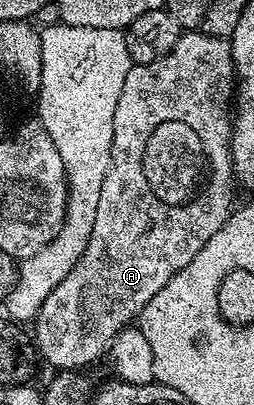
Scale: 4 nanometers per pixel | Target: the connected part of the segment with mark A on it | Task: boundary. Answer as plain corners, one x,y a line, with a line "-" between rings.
201,29
184,30
179,36
177,45
173,45
173,49
169,49
169,53
165,53
160,59
154,59
148,63
134,64
129,69
113,117
111,168
101,185
101,202
97,204
93,233
89,237
77,265
73,265
73,269
60,281
57,289
53,289
49,293
49,297
45,297
41,309
33,320
33,328
35,327
33,342
38,358
42,362
44,359
49,366
55,367
54,369
59,371
79,371
87,369
83,367
97,362
102,355
106,356
115,346
115,340
118,339
120,333
138,320
145,305
149,305
149,301
153,301
153,297
157,297
157,293
161,293
161,289
165,289
165,285
169,285
169,281
174,275
181,269
185,269
185,265
189,265
189,261
193,261
193,257
197,257
197,253
201,253
201,249
205,249
205,241
209,241
209,237
213,237
213,233
217,233
217,229
221,229
221,225
233,210
231,198
235,195
235,187
237,188
235,166
231,160
233,96
236,91
235,62
230,42
221,37
207,35

